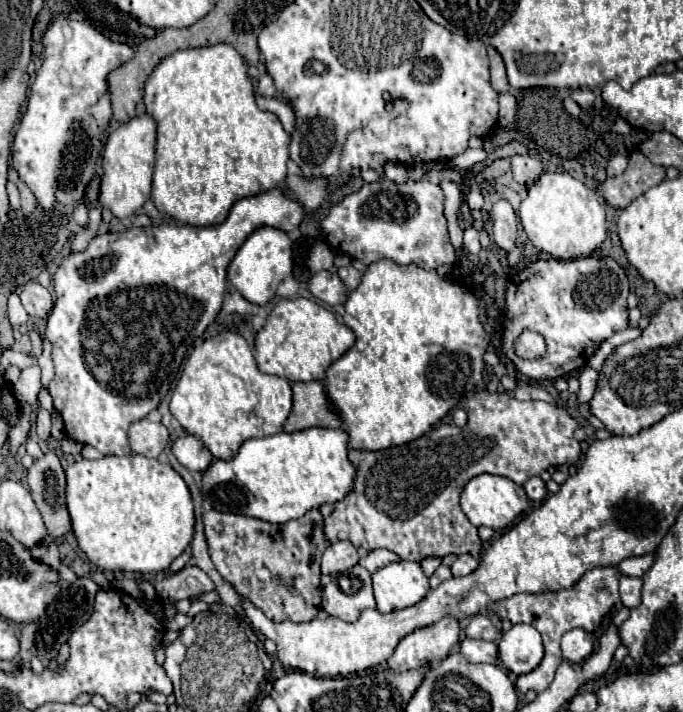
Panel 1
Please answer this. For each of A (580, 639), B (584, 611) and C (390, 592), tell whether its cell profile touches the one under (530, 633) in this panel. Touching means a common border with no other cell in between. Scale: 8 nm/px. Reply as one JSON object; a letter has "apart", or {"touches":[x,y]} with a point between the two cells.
{"A":"apart","B":{"touches":[542,645]},"C":"apart"}

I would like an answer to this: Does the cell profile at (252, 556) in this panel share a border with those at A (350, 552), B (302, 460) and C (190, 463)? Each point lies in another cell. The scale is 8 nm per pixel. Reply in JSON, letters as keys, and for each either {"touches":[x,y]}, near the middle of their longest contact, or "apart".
{"A":{"touches":[321,558]},"B":{"touches":[261,518]},"C":"apart"}

